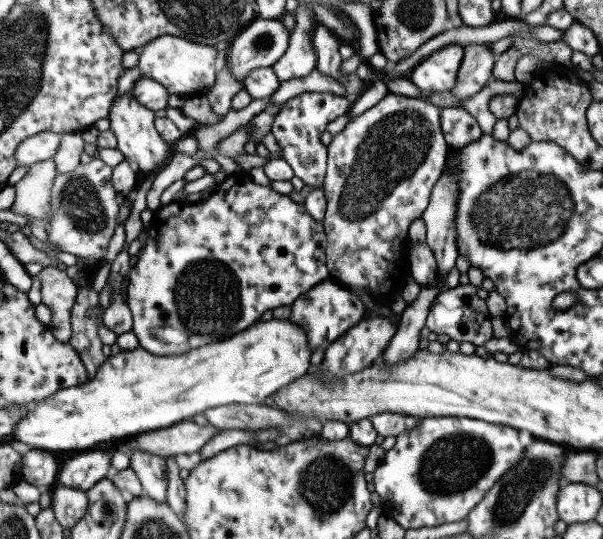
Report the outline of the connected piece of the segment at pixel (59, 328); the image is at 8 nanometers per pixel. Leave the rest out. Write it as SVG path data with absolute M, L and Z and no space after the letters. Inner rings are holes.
M54 267L42 268L38 273L40 279L40 299L41 303L50 309L52 317L48 323L52 335L56 341L68 342L71 336L70 307L74 305L78 287L70 278L67 277L64 269Z

